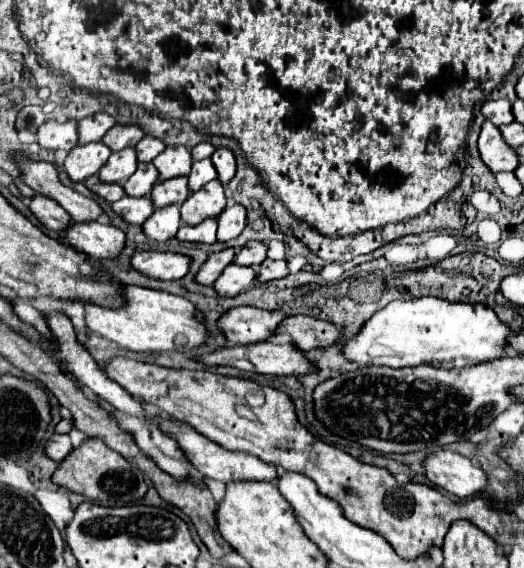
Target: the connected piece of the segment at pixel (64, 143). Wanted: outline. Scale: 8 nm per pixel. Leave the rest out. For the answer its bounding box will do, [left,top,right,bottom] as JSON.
[37,120,79,150]

